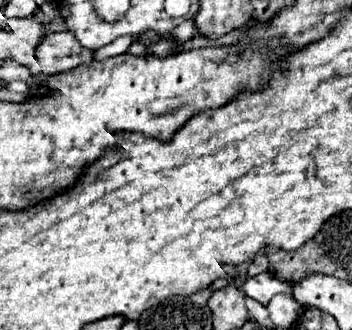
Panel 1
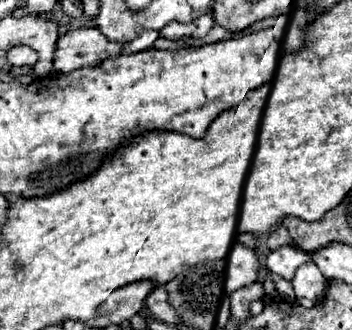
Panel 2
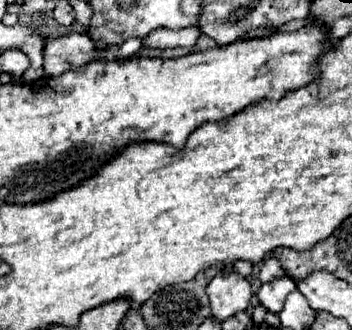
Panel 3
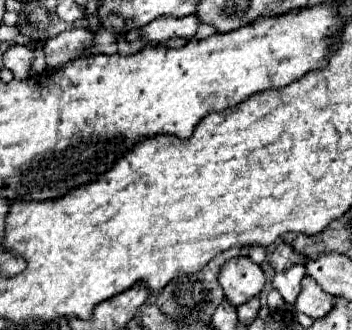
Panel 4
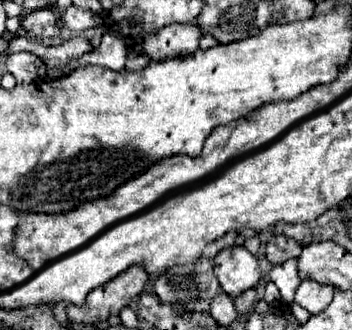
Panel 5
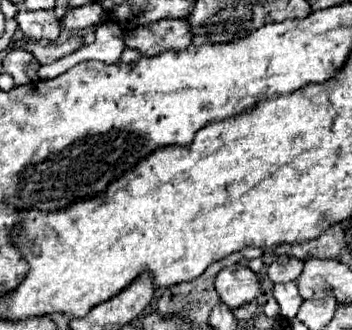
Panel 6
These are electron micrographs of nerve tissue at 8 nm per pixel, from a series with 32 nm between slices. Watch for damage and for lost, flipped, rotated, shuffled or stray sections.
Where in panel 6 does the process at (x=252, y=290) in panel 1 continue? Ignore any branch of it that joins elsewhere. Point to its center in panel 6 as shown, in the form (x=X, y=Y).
(x=289, y=300)

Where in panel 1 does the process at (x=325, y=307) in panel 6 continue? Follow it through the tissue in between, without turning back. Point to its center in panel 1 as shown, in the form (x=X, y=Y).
(x=284, y=311)

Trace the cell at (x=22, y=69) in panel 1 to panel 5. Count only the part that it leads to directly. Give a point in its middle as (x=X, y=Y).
(x=25, y=67)

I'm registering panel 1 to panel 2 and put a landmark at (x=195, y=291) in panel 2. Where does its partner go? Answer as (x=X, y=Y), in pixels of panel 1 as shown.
(x=167, y=324)

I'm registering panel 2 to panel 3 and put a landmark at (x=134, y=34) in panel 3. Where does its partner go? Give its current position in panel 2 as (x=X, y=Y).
(x=148, y=27)

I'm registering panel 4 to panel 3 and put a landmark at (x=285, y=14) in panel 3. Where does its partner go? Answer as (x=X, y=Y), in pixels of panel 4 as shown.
(x=286, y=0)

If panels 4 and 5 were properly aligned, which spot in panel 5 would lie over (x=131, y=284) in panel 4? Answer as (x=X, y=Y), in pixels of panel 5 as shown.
(x=124, y=271)

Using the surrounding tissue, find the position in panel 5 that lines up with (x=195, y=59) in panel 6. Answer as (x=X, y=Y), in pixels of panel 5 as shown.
(x=201, y=64)

